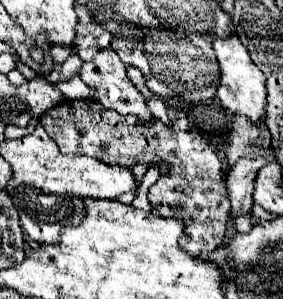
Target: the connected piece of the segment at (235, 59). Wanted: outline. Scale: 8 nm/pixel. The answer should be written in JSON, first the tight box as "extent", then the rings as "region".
{"extent":[212,32,266,122],"region":[[[234,32],[224,40],[218,38],[212,46],[214,46],[216,58],[220,64],[220,84],[216,90],[220,104],[228,108],[232,114],[242,114],[242,116],[248,116],[252,122],[258,122],[266,114],[266,78],[264,74],[250,60],[248,50],[244,48],[244,44]]]}

